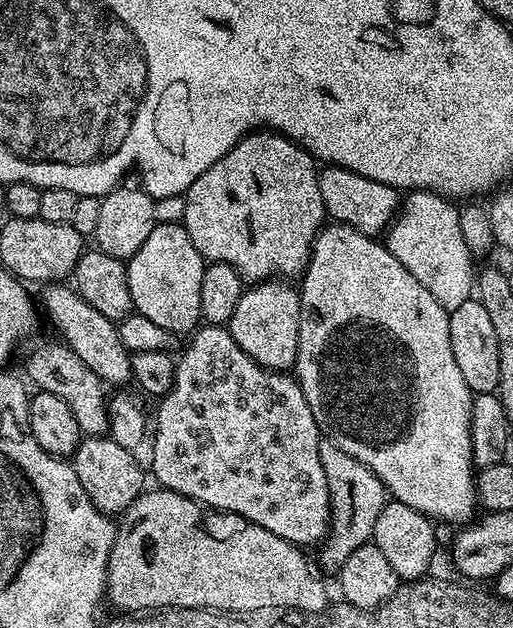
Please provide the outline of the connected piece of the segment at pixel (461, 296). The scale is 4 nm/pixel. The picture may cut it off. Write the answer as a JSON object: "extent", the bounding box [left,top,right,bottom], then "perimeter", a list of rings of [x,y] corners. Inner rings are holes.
{"extent":[384,190,476,312],"perimeter":[[[433,190],[409,191],[384,234],[384,244],[392,256],[436,296],[447,312],[460,308],[476,290],[476,266],[464,242],[464,232],[460,232],[458,209],[451,199]]]}

